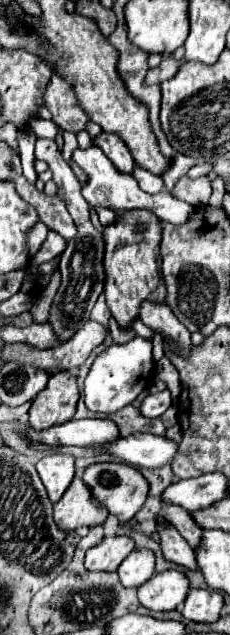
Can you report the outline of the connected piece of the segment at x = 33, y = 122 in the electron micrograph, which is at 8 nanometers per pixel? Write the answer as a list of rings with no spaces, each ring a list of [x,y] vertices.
[[[34,118],[29,121],[28,125],[37,137],[56,139],[57,126],[52,120]]]

